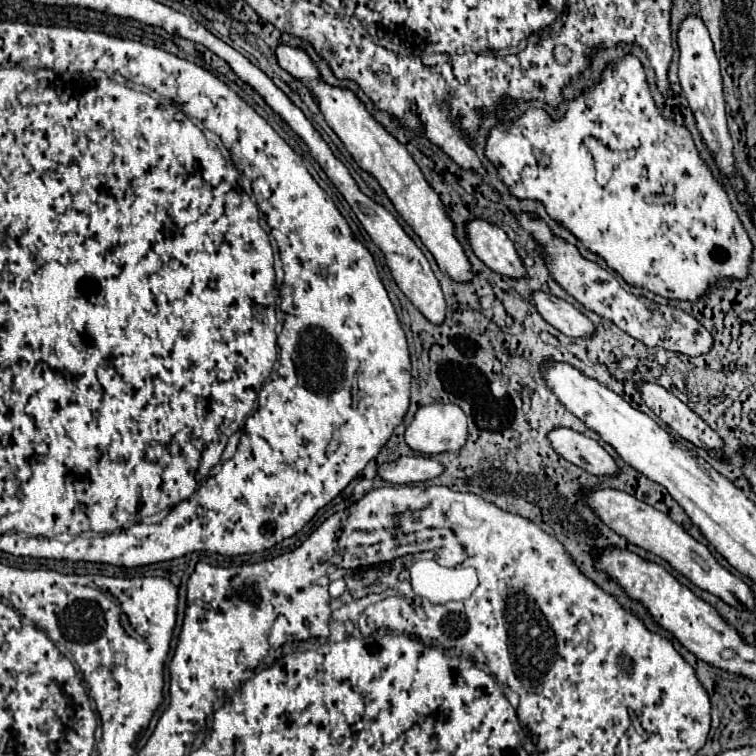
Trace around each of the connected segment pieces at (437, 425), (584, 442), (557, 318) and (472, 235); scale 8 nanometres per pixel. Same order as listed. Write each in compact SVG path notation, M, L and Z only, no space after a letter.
M455 404L421 406L405 430L405 442L419 454L441 454L463 448L467 440L467 416Z
M553 428L547 438L559 456L591 474L613 476L617 472L617 464L605 448L581 432L571 428Z
M541 290L533 292L531 298L537 312L559 332L567 336L581 336L581 338L587 338L593 334L593 324L589 322L589 318L581 314L577 308L573 308L569 302L553 294L545 294Z
M473 218L465 222L465 234L475 256L485 262L493 272L509 278L525 276L525 268L515 252L513 242L499 226L489 224L481 218Z

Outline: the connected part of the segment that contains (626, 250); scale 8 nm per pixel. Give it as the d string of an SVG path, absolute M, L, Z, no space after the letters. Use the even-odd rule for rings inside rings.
M627 54L619 66L615 68L607 68L603 72L603 80L601 84L589 88L587 92L583 92L577 100L571 102L567 114L561 118L561 120L551 120L547 116L545 110L527 110L517 122L513 122L511 126L513 130L501 130L501 126L497 130L493 130L493 134L489 136L487 140L487 146L485 146L485 156L495 164L497 172L499 172L499 178L509 186L509 190L517 196L517 198L533 198L533 200L541 200L549 212L551 218L555 218L557 222L565 224L583 244L585 248L589 248L591 252L597 252L599 256L605 258L607 266L613 268L617 274L621 274L629 284L633 286L641 286L641 288L647 288L655 294L661 294L665 298L673 298L673 300L697 300L699 296L703 296L709 288L711 282L715 280L721 280L721 278L745 278L749 274L749 256L751 256L751 240L745 232L745 228L741 226L735 210L731 208L731 202L727 198L727 192L715 182L713 174L709 172L709 168L703 164L703 160L699 158L699 152L691 140L691 134L687 132L687 128L681 128L677 126L675 122L671 120L665 120L661 116L661 112L657 110L653 98L651 98L651 92L649 92L649 86L645 82L645 70L641 66L641 62ZM587 136L597 136L603 144L607 144L611 150L631 150L631 158L627 158L625 162L617 164L613 168L613 176L609 178L609 182L605 186L597 184L595 182L595 166L593 166L593 156L591 152L587 150L585 146L585 138Z

